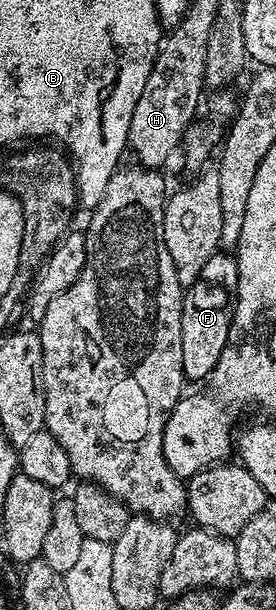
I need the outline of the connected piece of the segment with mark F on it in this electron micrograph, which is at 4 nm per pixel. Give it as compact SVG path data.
M217 253L202 265L202 273L184 292L182 305L182 369L185 380L207 380L226 349L238 301L238 265L228 253Z

